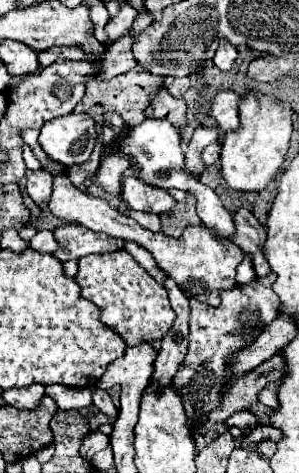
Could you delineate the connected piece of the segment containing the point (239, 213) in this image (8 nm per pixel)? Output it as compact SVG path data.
M240 207L232 213L236 233L230 237L232 243L236 243L246 255L252 257L252 265L256 269L258 277L266 277L270 273L270 267L266 265L266 259L262 257L262 245L266 241L266 229L258 223L258 219L246 209Z

